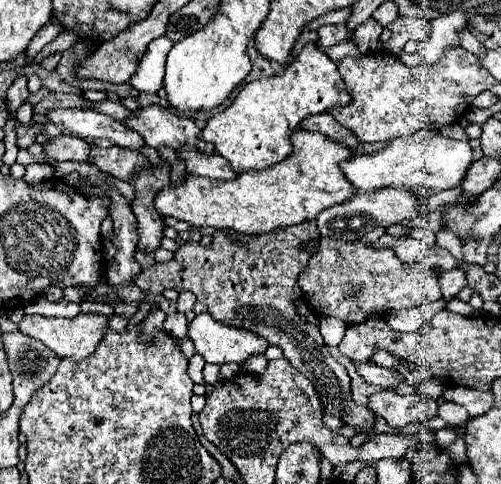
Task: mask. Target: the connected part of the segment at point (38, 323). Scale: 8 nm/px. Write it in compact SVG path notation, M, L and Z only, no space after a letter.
M78 314L76 318L46 318L46 316L24 316L22 322L18 324L18 330L48 344L48 348L52 348L58 356L62 358L72 358L72 360L82 360L88 354L92 354L92 350L96 348L96 344L104 338L104 334L108 332L108 316L102 314Z

